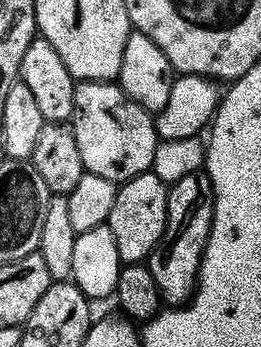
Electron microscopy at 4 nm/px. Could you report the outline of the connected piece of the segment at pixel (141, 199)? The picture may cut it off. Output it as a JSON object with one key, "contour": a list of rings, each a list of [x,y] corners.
{"contour":[[[150,169],[131,177],[126,183],[120,184],[115,193],[115,205],[111,205],[108,227],[115,236],[115,249],[119,249],[122,264],[140,263],[148,260],[149,254],[155,250],[157,243],[163,237],[167,225],[167,201],[169,187]]]}

